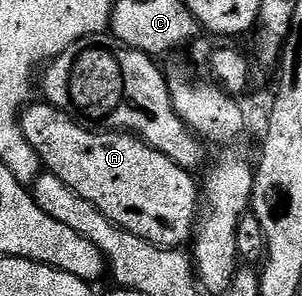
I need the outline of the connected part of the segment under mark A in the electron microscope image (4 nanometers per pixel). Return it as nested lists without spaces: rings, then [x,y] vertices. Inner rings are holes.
[[[46,101],[28,105],[19,115],[19,127],[27,143],[37,152],[39,159],[50,173],[57,175],[77,196],[89,200],[113,225],[127,230],[141,240],[155,246],[183,248],[192,241],[201,209],[201,186],[192,171],[181,168],[148,142],[126,132],[100,132],[95,128],[79,125],[74,118],[63,114]]]

